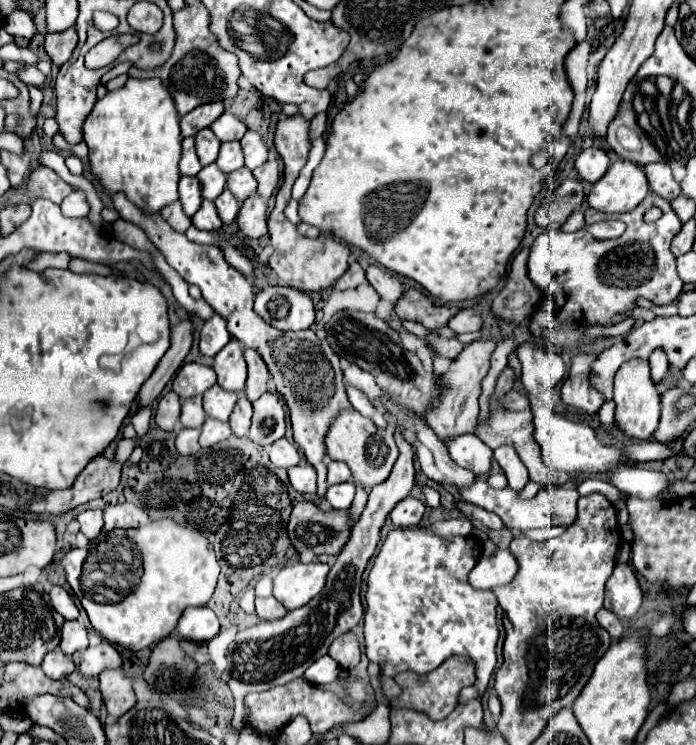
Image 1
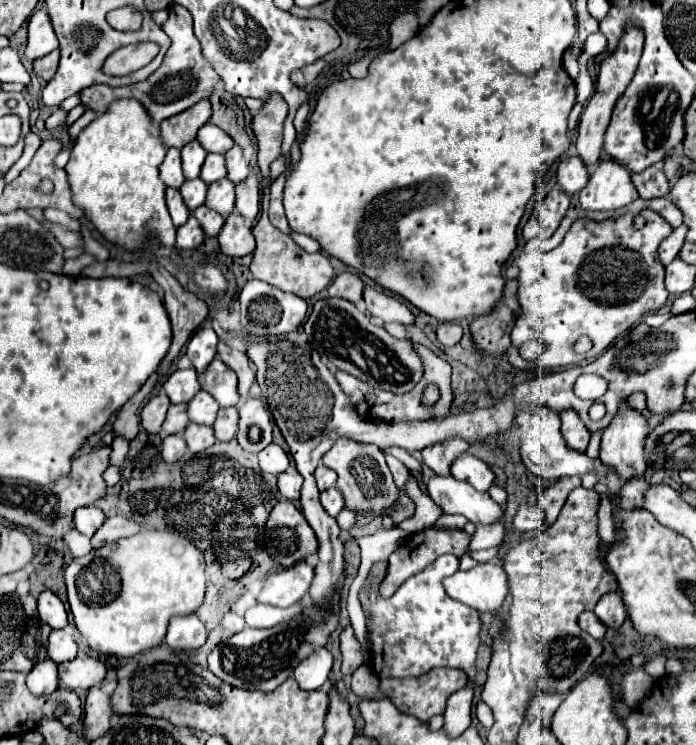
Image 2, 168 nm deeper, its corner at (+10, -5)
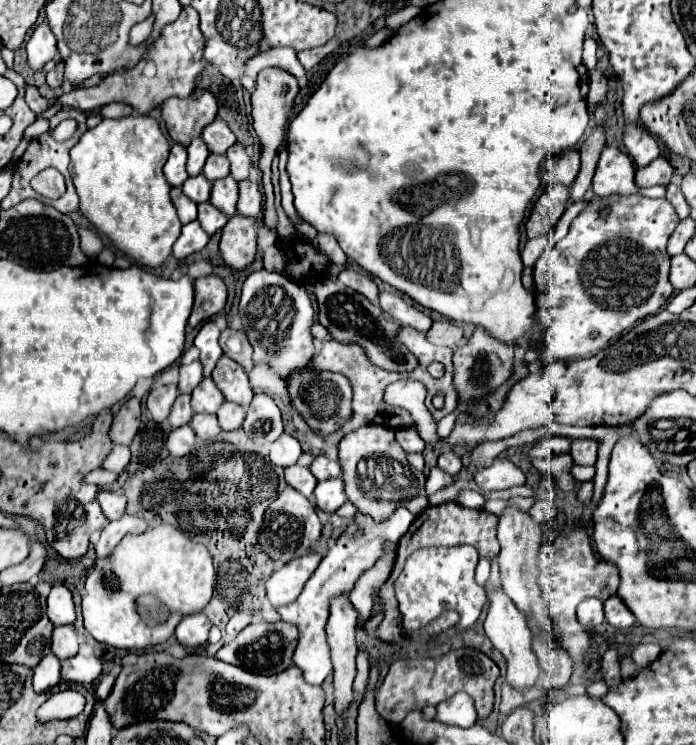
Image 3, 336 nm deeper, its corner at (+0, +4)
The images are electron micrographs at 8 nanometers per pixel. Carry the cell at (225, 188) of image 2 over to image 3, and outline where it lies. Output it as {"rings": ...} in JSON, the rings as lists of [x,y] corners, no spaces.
{"rings":[[[228,175],[226,179],[218,179],[212,183],[210,203],[220,209],[224,215],[232,217],[236,213],[236,201],[238,201],[238,183]]]}

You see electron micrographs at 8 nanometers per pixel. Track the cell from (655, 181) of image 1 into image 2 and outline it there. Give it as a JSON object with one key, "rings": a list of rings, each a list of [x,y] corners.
{"rings":[[[654,166],[646,168],[640,174],[632,174],[632,182],[634,182],[640,198],[644,198],[644,200],[664,198],[670,194],[670,184],[668,184],[664,172],[656,170]]]}

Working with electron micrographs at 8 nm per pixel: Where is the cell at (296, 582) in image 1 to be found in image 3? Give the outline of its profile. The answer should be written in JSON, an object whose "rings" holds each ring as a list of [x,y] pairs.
{"rings":[[[302,555],[288,561],[284,567],[274,571],[266,581],[266,597],[274,607],[290,605],[298,599],[304,583],[316,571],[322,555]]]}

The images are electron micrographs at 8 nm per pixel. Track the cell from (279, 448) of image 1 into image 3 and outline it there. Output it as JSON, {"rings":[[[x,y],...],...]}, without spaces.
{"rings":[[[286,433],[282,437],[278,437],[278,441],[272,443],[272,447],[270,447],[270,461],[278,467],[294,465],[300,455],[302,455],[300,443],[292,435],[286,435]]]}

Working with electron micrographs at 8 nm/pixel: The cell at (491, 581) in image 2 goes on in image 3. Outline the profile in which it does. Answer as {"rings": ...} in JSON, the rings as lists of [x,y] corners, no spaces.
{"rings":[[[500,589],[490,593],[490,609],[488,609],[488,617],[484,621],[484,631],[486,631],[488,639],[492,641],[492,645],[504,655],[504,659],[508,663],[506,683],[512,689],[534,687],[538,683],[540,665],[538,665],[536,653],[532,651],[532,633],[526,625],[526,617],[520,611],[516,611],[512,601],[508,601],[508,597],[504,597],[504,593],[500,593]]]}

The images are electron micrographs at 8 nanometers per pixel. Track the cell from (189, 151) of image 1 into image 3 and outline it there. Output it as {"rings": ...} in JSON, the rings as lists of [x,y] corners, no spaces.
{"rings":[[[172,145],[170,157],[164,165],[164,175],[166,175],[166,181],[172,187],[182,187],[182,183],[188,179],[188,173],[186,173],[186,147]]]}

